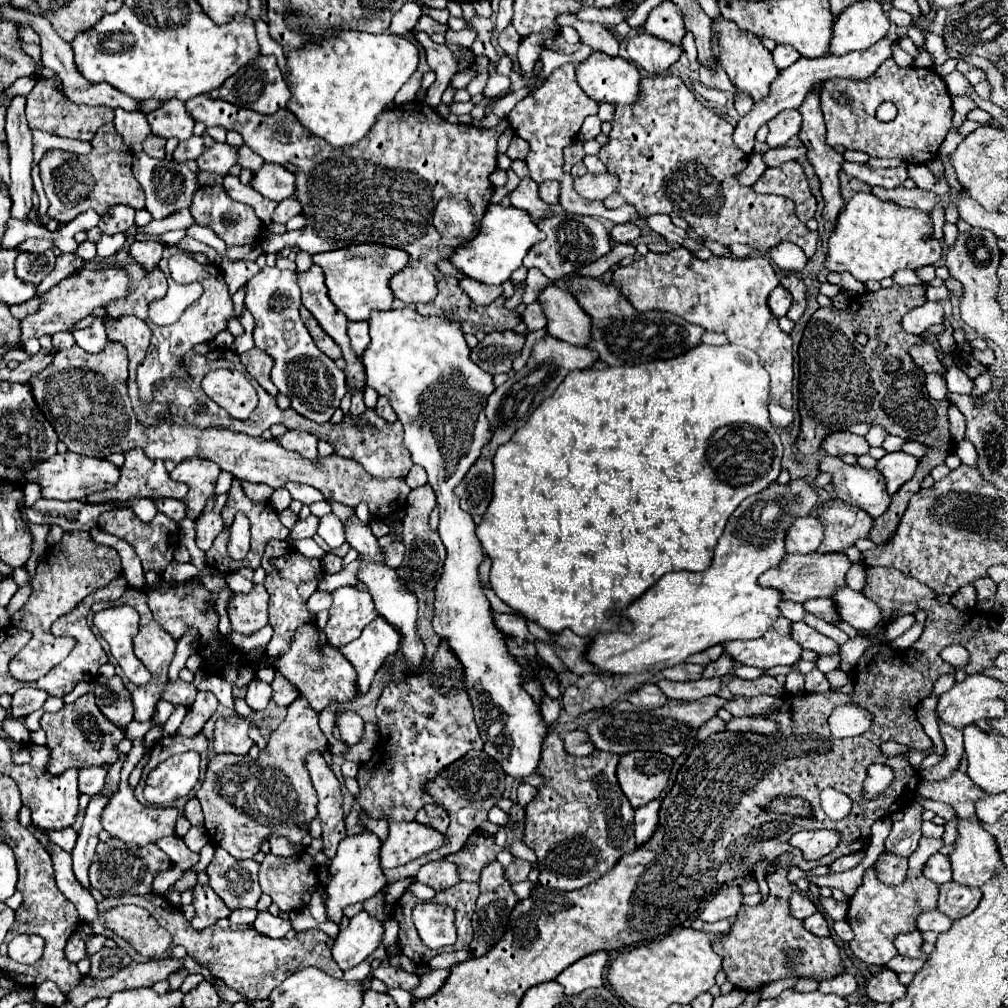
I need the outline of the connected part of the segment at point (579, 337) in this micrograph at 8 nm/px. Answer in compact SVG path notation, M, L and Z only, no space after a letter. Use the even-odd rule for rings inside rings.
M548 284L540 292L538 302L548 320L548 334L578 346L586 346L590 342L590 318L580 310L580 304L572 294L556 284Z

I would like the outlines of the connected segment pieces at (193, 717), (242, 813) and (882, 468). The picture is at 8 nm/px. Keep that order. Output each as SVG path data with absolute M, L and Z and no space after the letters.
M198 692L194 704L188 708L188 714L186 714L182 726L178 728L178 734L188 736L188 738L200 734L206 720L216 712L216 708L218 708L218 700L214 694L200 694Z
M298 696L290 706L284 722L270 734L266 748L254 760L248 754L216 754L210 756L206 778L196 798L202 804L204 826L212 842L230 852L234 858L252 858L268 834L286 836L300 844L306 830L298 824L310 824L318 814L318 796L304 766L308 750L326 750L326 736L318 726L318 714L308 706L304 696Z
M890 452L878 460L876 470L882 472L886 480L886 492L894 496L894 492L914 476L916 466L918 466L918 460L914 456L904 452Z

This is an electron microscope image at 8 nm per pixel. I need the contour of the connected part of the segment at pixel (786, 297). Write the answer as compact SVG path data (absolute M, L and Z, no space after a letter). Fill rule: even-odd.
M782 286L774 288L772 294L768 296L768 308L776 318L786 316L786 312L790 308L790 302L792 302L792 296L788 294L788 290L782 290Z

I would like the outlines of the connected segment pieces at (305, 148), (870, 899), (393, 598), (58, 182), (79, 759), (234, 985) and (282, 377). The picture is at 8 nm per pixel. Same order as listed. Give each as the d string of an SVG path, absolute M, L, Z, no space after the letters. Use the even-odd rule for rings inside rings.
M196 96L188 100L186 108L194 120L204 122L206 126L222 126L226 130L240 132L244 144L258 156L262 156L264 162L280 164L296 176L296 192L292 194L292 198L296 198L302 204L302 216L306 218L306 226L296 232L286 232L282 236L262 240L260 246L264 252L278 254L284 246L296 246L308 254L318 254L346 248L350 244L384 244L404 250L410 256L408 264L390 278L390 290L394 298L402 300L404 304L430 302L438 294L436 280L432 276L432 272L436 272L434 262L450 258L452 250L460 242L442 240L442 236L436 232L432 224L434 208L440 202L440 198L448 194L464 194L474 210L476 220L484 216L484 210L490 204L490 196L494 192L494 186L490 184L488 176L496 170L496 142L510 126L506 118L500 120L498 126L488 130L476 128L472 124L450 124L442 116L438 116L436 110L432 110L420 100L414 100L394 106L392 110L384 110L384 114L376 118L376 124L360 142L352 146L334 148L328 146L324 138L318 138L304 130L304 126L300 126L300 122L286 108L278 110L272 116L264 116L246 108L232 106L228 102L210 100L208 96Z
M920 838L916 852L908 858L908 876L900 886L884 886L876 878L874 868L866 870L862 886L850 898L848 916L846 916L846 920L850 922L850 926L854 930L854 940L848 946L858 960L862 960L866 964L884 966L888 960L892 960L896 956L896 948L892 948L892 938L896 934L900 934L900 930L914 930L916 914L922 914L926 910L936 910L938 886L932 880L924 878L922 866L940 848L942 848L942 840Z
M352 514L350 518L344 520L344 534L346 534L346 542L358 552L358 558L360 558L360 566L358 566L358 572L356 572L358 582L370 592L378 616L382 616L390 626L394 626L398 630L398 634L400 634L400 652L402 652L406 664L412 670L420 668L424 664L424 642L416 634L416 612L418 612L416 594L410 592L402 584L402 580L398 578L394 568L388 568L384 564L384 550L380 548L380 544L376 540L376 536L372 534L370 526L366 522L358 520L356 514Z
M104 124L96 132L92 140L92 152L86 156L64 150L48 150L40 160L40 178L50 200L48 216L58 224L68 224L90 208L100 216L104 216L108 208L116 204L126 204L134 210L144 208L142 186L136 182L136 178L132 178L132 154L112 124Z
M94 692L80 696L74 704L66 704L60 712L44 714L40 720L40 728L46 732L46 744L50 750L50 758L46 764L48 774L60 776L68 768L82 770L86 766L112 766L118 758L118 744L126 738L126 734L108 722L104 714L100 714L94 704Z
M156 894L150 896L150 914L158 920L162 928L166 928L172 934L174 946L184 946L188 958L192 958L200 966L206 966L214 978L220 978L228 988L240 992L248 1000L266 1000L272 988L284 982L300 966L304 968L316 966L332 978L342 978L344 974L336 966L336 962L332 962L328 936L320 930L299 932L292 940L287 938L272 940L268 936L258 934L254 928L252 930L222 930L216 924L198 932L190 928L188 920L182 916L182 912L176 906L172 906L164 896L156 896Z
M262 268L256 276L246 282L246 308L256 320L254 342L256 348L272 356L272 382L274 386L290 398L290 408L300 416L314 420L316 424L324 424L332 418L334 410L340 406L342 396L346 394L344 372L330 360L326 354L318 350L312 336L308 334L304 322L300 320L298 306L300 288L296 282L296 272L280 270L280 268ZM304 358L304 362L300 362Z

